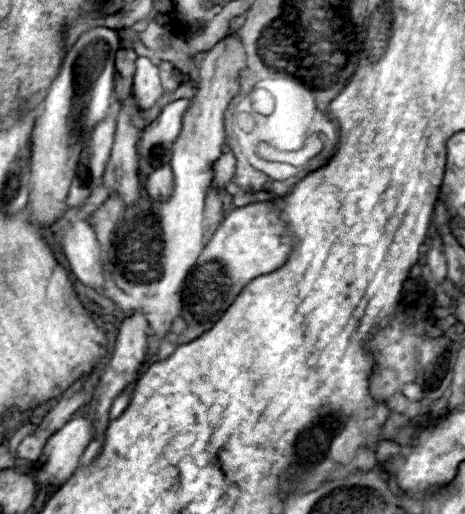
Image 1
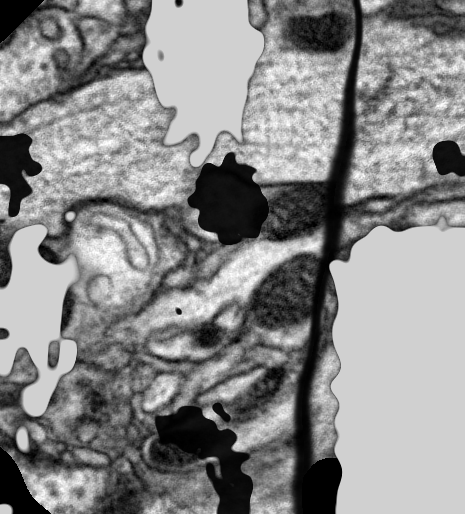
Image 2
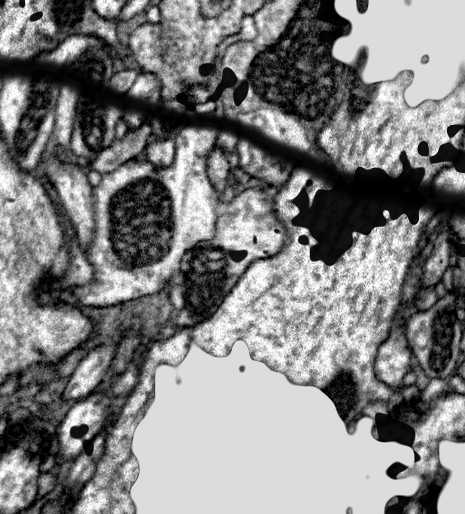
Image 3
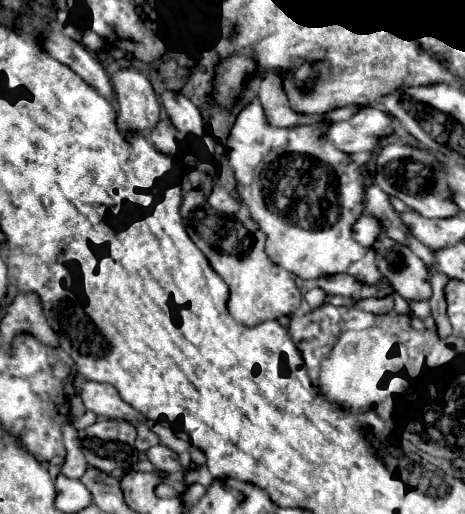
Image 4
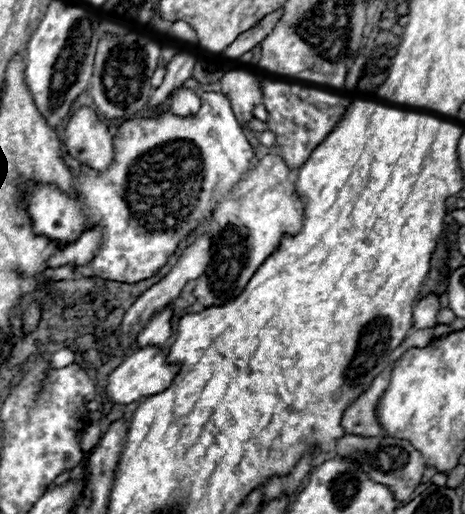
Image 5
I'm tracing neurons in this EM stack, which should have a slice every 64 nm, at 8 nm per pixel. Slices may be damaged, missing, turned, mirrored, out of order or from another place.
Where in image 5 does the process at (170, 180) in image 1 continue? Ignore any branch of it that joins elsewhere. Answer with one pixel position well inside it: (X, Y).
(185, 102)

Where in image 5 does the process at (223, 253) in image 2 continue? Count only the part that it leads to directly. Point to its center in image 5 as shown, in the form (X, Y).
(242, 86)

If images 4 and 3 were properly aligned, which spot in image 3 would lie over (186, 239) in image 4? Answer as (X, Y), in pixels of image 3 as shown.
(218, 317)

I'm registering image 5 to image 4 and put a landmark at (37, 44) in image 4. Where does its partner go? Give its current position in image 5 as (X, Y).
(104, 493)

